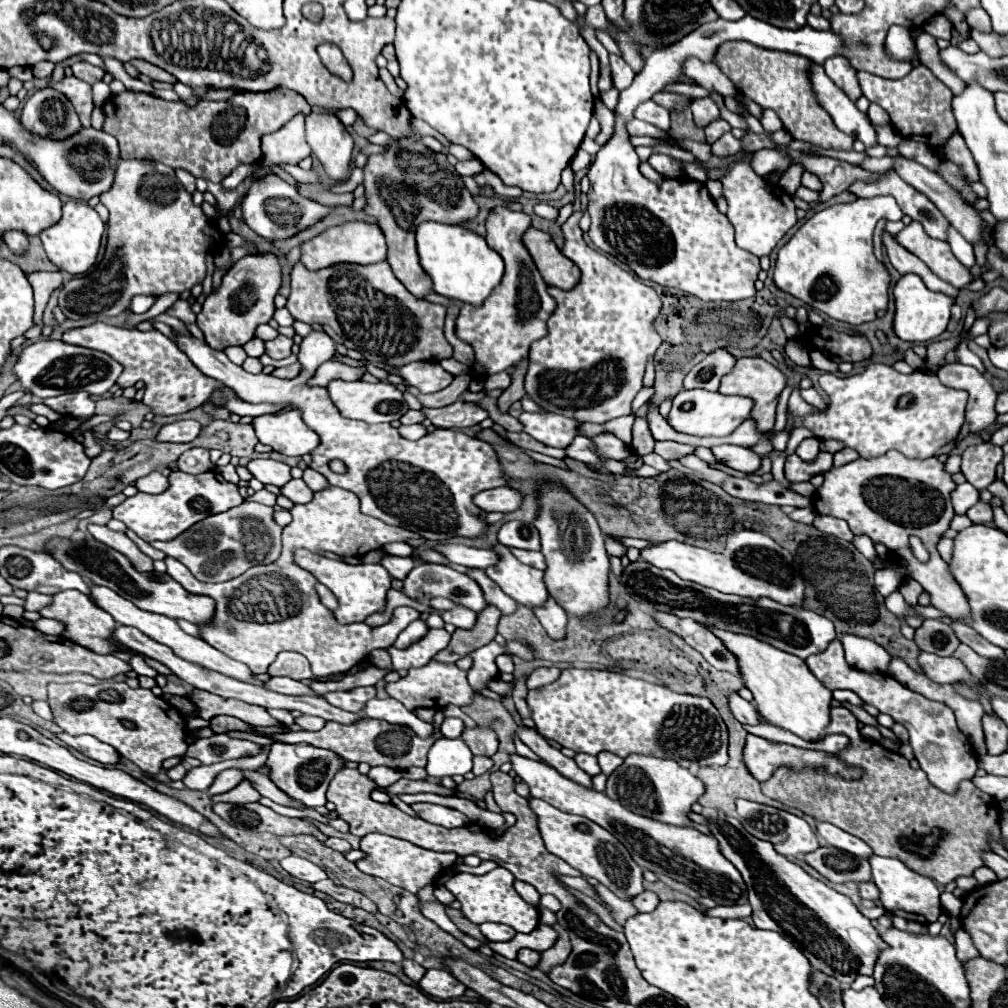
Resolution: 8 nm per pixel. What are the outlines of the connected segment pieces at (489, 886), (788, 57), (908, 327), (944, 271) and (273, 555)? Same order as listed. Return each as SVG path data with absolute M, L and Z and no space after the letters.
M496 868L484 876L458 872L450 876L444 886L456 896L464 916L474 924L502 922L512 926L516 932L524 932L524 934L528 934L538 926L538 908L530 906L520 898L520 894L514 890L514 876L506 868Z
M724 42L724 46L720 46L720 50L716 52L716 64L734 82L738 92L744 92L744 96L748 96L762 108L772 108L780 116L784 128L792 134L792 138L816 144L820 148L852 150L854 140L836 128L834 120L824 112L812 90L808 76L808 58L790 52L766 50L752 42Z
M904 274L896 286L894 286L894 298L896 298L896 316L894 316L894 330L898 338L906 342L930 342L936 336L940 336L950 320L950 310L956 304L956 300L948 294L932 292L926 288L926 284L916 274Z
M910 222L902 232L898 232L896 240L906 250L916 254L944 282L948 282L956 288L964 288L972 280L968 268L964 268L954 258L950 244L944 242L944 240L930 238L918 222Z
M244 500L240 506L196 522L196 526L190 526L178 538L168 542L152 542L152 546L180 560L202 582L226 582L244 574L254 564L274 562L282 548L280 532L282 528L274 520L274 508L254 500Z

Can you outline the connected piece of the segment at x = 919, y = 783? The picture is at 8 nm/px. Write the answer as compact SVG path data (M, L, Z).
M832 706L832 726L828 726L828 734L834 732L846 734L852 740L844 750L844 762L864 766L864 778L848 782L828 774L808 774L808 770L790 772L782 768L776 770L770 780L762 782L764 794L862 838L874 854L898 858L910 870L938 884L948 884L958 876L972 876L976 868L984 866L982 854L992 850L990 838L1004 846L998 802L986 802L970 780L960 782L956 794L944 794L932 788L926 774L920 768L910 768L902 754L862 738L858 718L844 706Z

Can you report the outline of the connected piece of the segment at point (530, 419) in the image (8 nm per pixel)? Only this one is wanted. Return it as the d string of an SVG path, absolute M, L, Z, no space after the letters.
M524 412L518 418L524 424L524 432L532 438L544 442L546 446L566 448L578 434L578 422L574 418L564 418L560 414L530 414Z

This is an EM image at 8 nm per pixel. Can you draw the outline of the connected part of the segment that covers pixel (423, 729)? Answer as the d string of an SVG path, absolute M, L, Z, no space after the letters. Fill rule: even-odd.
M392 697L385 699L374 698L368 702L364 714L368 718L378 718L378 720L386 720L390 724L400 724L400 726L408 726L412 728L420 738L430 738L434 734L434 726L420 720L416 714L412 714L410 710L406 710L402 706L402 702Z

